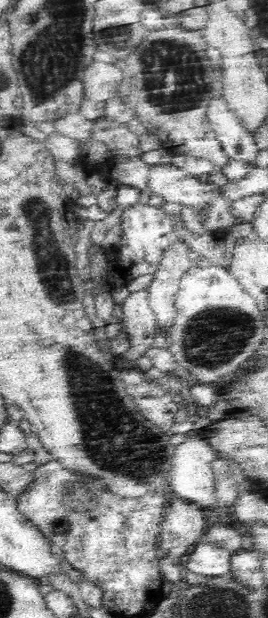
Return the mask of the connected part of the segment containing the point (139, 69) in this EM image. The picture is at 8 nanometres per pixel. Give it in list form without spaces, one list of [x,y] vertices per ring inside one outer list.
[[[162,29],[146,35],[146,39],[128,59],[119,61],[116,66],[123,73],[118,87],[117,96],[138,118],[147,133],[158,135],[163,148],[186,145],[186,152],[197,159],[206,159],[220,172],[230,163],[231,158],[224,152],[223,146],[217,141],[217,135],[210,126],[207,117],[207,107],[210,100],[216,97],[216,89],[211,85],[214,81],[212,61],[206,56],[207,44],[200,31],[185,29]]]

